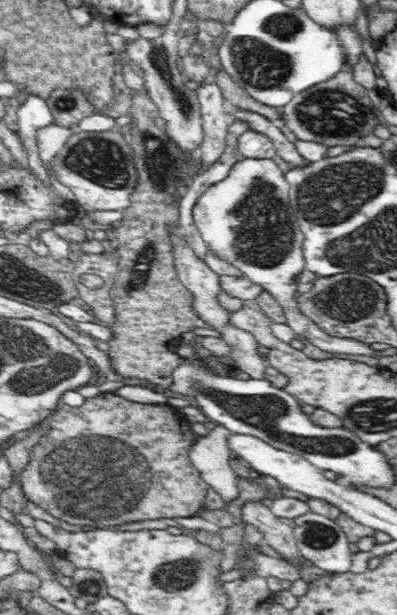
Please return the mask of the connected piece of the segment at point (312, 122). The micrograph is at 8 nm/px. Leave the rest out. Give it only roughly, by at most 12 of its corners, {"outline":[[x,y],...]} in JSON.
{"outline":[[344,64],[279,112],[297,140],[362,145],[380,124]]}

